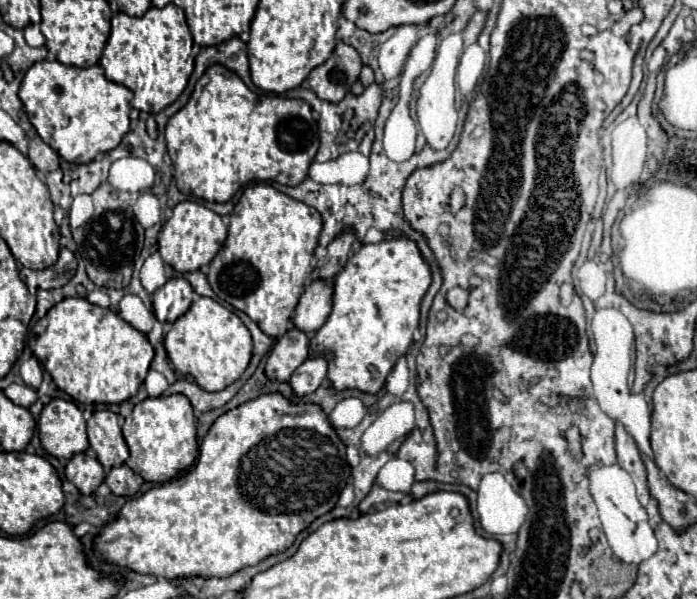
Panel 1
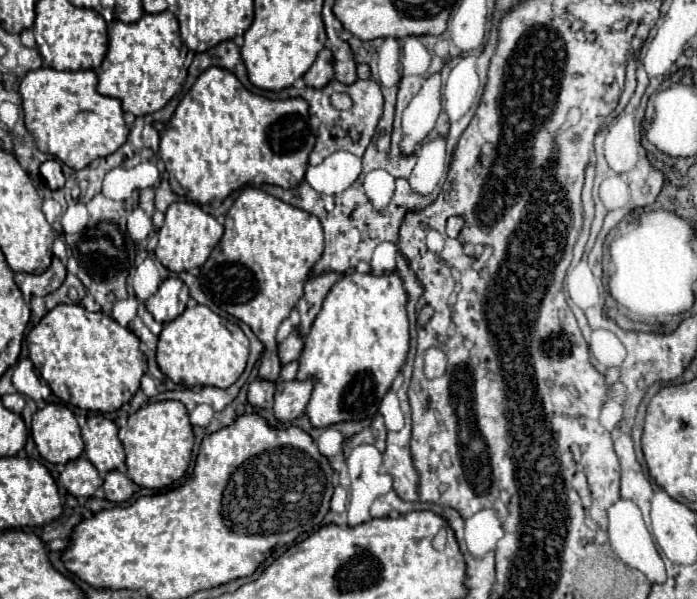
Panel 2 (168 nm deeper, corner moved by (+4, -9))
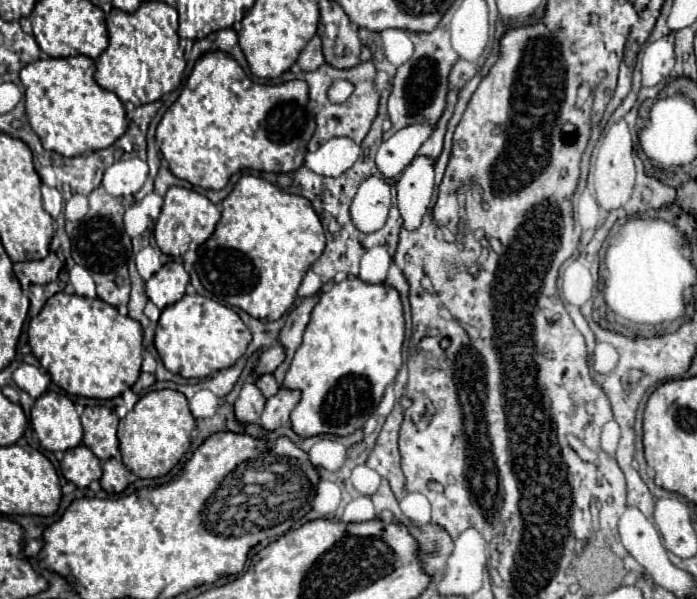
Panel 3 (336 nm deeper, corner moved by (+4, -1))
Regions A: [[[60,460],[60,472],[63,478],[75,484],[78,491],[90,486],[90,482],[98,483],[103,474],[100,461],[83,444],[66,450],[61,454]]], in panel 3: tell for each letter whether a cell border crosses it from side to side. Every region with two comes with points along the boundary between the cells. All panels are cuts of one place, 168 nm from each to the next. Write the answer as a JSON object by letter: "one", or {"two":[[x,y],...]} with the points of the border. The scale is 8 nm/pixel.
{"A":"one"}

